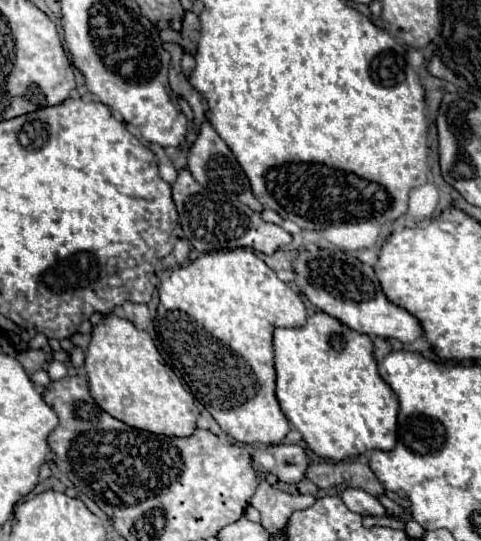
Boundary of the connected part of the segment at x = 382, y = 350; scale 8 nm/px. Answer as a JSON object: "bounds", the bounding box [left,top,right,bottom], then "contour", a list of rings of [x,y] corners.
{"bounds":[372,338,392,362],"contour":[[[374,338],[372,342],[374,342],[374,358],[378,362],[384,360],[392,352],[392,346],[390,346],[390,342],[386,338]]]}

